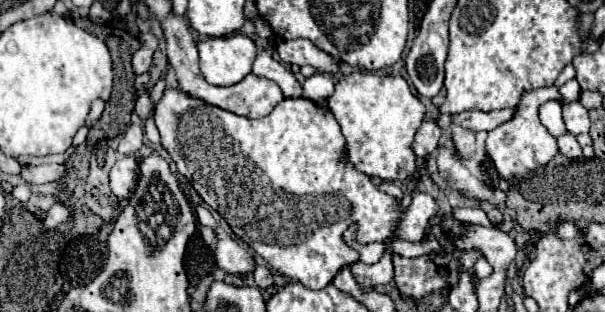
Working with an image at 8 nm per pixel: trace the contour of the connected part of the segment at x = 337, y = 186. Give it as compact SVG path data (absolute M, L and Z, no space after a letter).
M166 88L154 108L154 122L160 130L162 146L168 150L178 174L190 182L204 204L216 210L230 224L232 232L276 272L298 280L312 290L324 288L340 268L358 260L360 254L342 240L348 226L356 224L356 242L360 244L382 242L390 236L420 242L430 218L438 214L436 200L422 192L414 192L412 206L402 212L400 202L380 192L370 182L370 176L360 174L354 166L342 162L340 158L346 154L346 142L334 114L302 96L284 98L268 116L250 120L218 106L208 106L206 102L200 102L200 98L192 98L182 90Z

